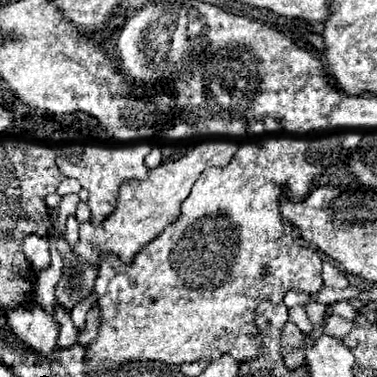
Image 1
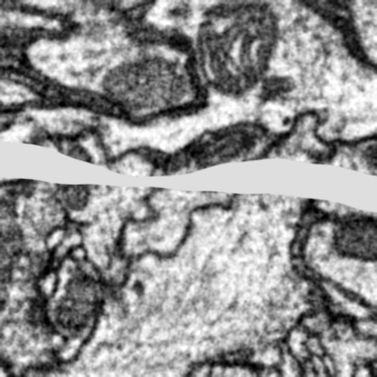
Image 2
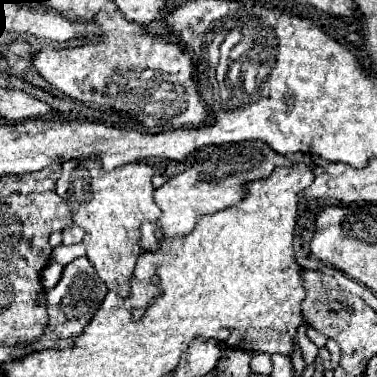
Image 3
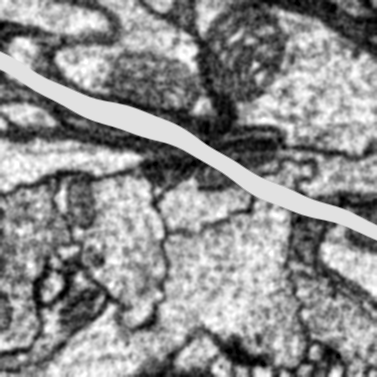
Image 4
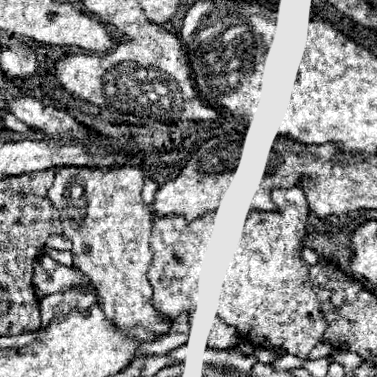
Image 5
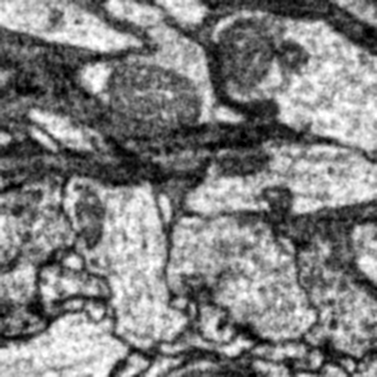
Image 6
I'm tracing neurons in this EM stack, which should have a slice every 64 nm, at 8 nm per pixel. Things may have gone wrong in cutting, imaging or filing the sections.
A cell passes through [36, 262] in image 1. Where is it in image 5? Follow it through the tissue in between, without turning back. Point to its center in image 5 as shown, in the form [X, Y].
[49, 277]

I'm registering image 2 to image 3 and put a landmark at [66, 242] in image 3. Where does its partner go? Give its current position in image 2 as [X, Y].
[65, 250]

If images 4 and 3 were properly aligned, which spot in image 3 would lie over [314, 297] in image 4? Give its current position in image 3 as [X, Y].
[318, 289]

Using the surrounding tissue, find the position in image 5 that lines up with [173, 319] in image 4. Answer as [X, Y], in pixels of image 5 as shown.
[163, 314]

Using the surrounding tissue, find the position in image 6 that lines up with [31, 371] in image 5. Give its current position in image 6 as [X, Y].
[33, 372]

